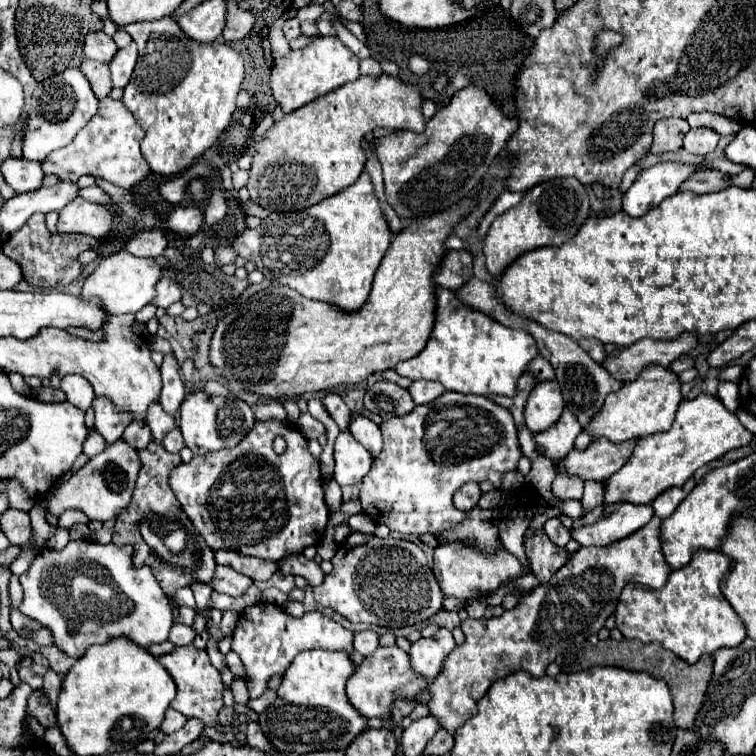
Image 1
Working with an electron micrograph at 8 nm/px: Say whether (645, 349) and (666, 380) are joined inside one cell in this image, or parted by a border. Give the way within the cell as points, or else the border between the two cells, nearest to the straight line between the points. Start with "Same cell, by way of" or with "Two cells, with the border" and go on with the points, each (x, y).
Two cells, with the border (624, 383), (636, 380), (636, 378), (638, 378), (638, 376), (640, 376), (640, 374), (648, 366), (660, 365), (666, 368), (670, 367)

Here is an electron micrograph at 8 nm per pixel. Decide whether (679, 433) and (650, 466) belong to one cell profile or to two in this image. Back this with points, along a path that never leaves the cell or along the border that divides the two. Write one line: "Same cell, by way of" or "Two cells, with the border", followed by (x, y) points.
Same cell, by way of (667, 449)

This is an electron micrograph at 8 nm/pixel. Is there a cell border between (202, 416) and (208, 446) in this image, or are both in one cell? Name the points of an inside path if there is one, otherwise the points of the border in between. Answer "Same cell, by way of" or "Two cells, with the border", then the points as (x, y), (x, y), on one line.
Same cell, by way of (203, 431)

